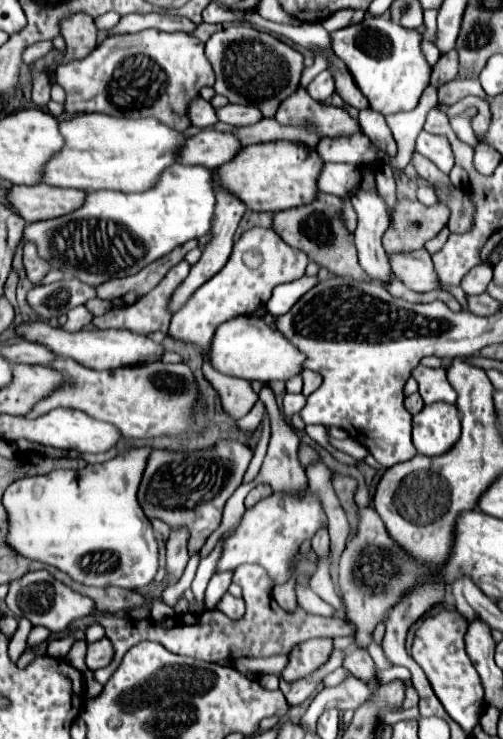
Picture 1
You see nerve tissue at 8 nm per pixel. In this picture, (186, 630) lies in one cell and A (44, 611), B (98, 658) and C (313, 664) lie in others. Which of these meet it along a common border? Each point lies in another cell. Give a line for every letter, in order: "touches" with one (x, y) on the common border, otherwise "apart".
A: touches (75, 620)
B: touches (113, 656)
C: touches (308, 640)

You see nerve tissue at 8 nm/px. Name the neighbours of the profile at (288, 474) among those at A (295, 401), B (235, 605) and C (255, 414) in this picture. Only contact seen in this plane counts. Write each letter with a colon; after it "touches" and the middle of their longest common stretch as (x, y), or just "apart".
A: touches (282, 415)
B: apart
C: touches (263, 403)

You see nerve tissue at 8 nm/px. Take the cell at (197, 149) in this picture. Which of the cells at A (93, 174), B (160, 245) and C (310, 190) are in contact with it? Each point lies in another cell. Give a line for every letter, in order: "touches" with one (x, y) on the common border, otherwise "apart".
A: touches (182, 149)
B: touches (197, 164)
C: touches (230, 161)

